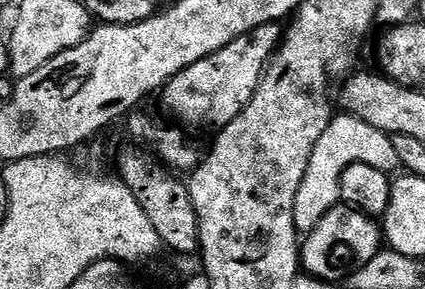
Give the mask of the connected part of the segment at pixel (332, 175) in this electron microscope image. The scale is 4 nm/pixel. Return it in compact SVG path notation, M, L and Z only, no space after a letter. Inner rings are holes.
M343 112L340 115L340 118L339 115L332 117L329 128L325 128L321 140L317 140L313 156L309 156L309 168L305 168L305 180L301 180L301 189L297 191L293 216L295 229L300 232L314 228L325 212L340 205L339 181L341 172L345 172L349 164L364 162L390 174L400 169L397 148L393 148L390 134L373 128L373 124L365 124L365 120L354 118L352 114Z

